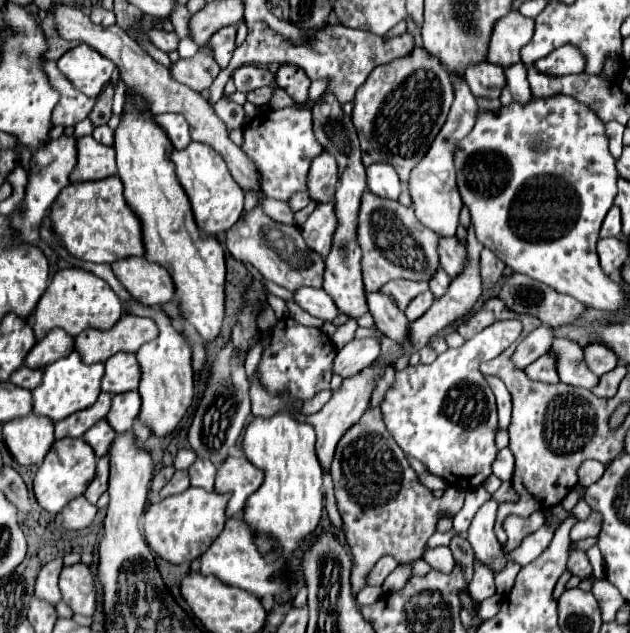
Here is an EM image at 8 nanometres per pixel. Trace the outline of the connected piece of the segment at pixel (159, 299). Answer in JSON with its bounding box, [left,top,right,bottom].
[112,256,174,306]

